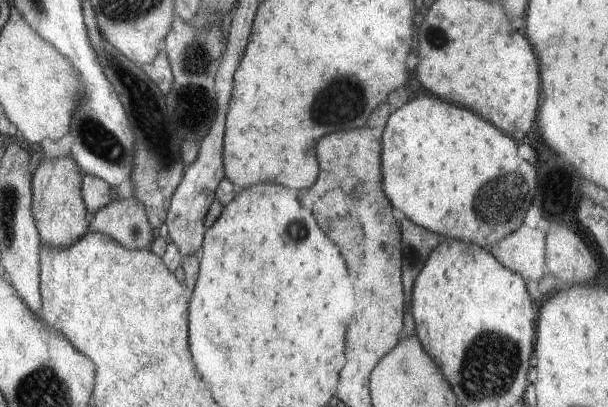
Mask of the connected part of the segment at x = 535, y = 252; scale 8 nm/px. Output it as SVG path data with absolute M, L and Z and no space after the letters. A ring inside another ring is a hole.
M522 224L485 249L501 266L519 274L525 282L535 282L546 273L545 235L536 227L533 229Z

